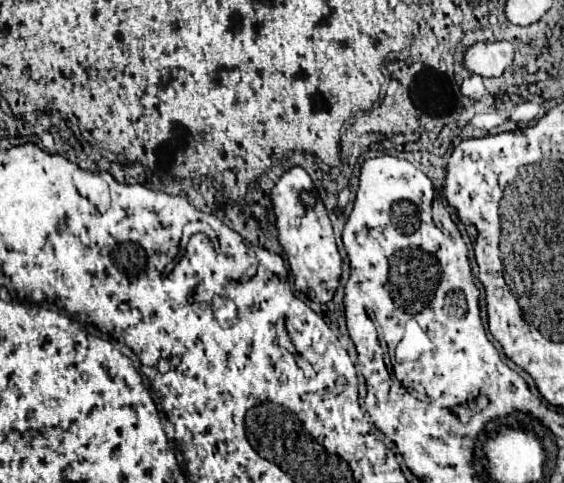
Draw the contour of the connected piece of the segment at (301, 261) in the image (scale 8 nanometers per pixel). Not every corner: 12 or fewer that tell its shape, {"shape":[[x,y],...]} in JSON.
{"shape":[[302,167],[272,189],[294,285],[332,301],[342,275],[330,217]]}

